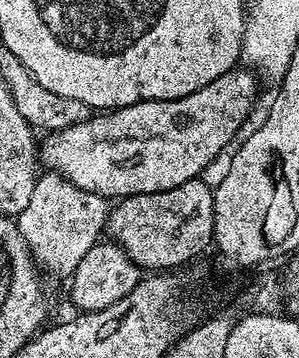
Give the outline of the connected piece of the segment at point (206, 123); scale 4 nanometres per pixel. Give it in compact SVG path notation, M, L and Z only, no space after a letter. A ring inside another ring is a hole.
M248 68L228 70L219 80L211 80L199 92L175 100L151 100L130 106L119 106L108 112L94 113L83 124L54 130L44 135L39 146L39 162L46 171L61 174L87 192L95 192L110 200L130 198L136 194L167 192L187 184L187 180L201 178L204 170L220 156L225 145L241 130L257 102L259 78Z

